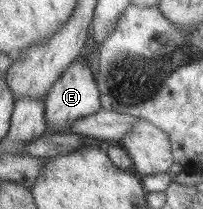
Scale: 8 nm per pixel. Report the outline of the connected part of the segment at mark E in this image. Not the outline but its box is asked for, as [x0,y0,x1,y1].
[44,54,100,133]

